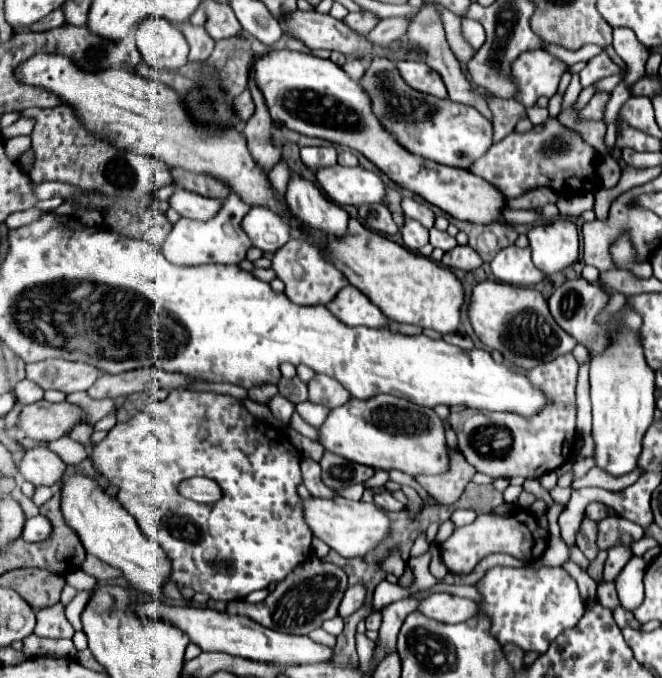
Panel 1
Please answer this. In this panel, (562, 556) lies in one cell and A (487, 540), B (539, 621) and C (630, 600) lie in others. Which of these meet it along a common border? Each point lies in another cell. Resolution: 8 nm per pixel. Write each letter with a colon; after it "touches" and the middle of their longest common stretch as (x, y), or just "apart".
A: touches (548, 539)
B: touches (546, 565)
C: apart

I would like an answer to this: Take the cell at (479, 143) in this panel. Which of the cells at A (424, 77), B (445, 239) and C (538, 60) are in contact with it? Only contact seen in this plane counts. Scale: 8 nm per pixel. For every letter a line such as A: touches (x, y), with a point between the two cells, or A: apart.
A: touches (414, 88)
B: apart
C: apart

